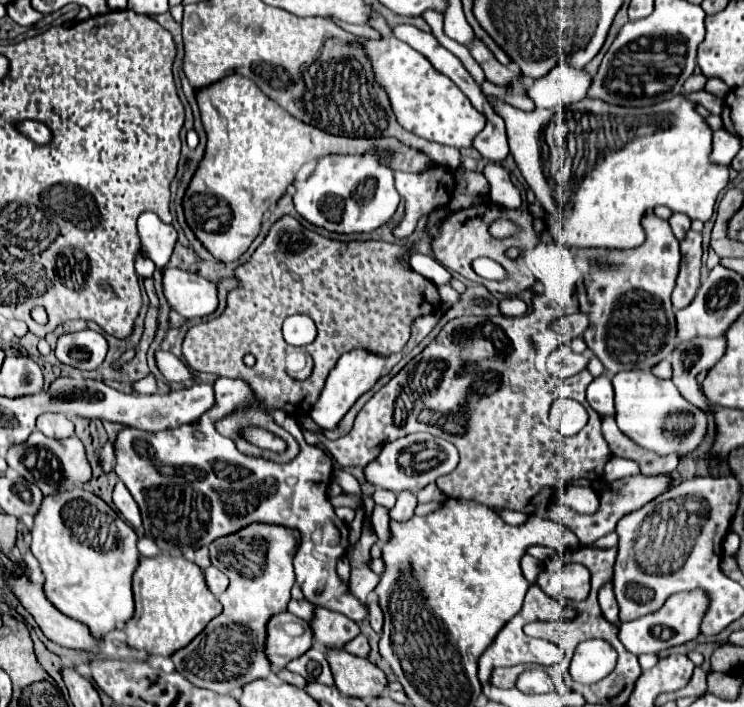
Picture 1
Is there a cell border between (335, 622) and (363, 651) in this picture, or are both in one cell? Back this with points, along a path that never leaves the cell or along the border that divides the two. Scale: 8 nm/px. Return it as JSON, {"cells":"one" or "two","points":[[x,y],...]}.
{"cells":"two","points":[[344,648],[344,646],[349,641],[352,641],[355,637],[357,637],[357,635],[360,634]]}

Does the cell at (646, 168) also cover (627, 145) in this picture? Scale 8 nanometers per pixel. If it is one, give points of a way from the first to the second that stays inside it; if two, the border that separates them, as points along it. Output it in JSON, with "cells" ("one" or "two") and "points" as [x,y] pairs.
{"cells":"one","points":[[639,158]]}

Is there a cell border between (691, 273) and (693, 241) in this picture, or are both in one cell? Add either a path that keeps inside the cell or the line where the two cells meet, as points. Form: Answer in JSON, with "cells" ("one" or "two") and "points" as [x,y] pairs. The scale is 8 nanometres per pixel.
{"cells":"one","points":[[689,257]]}

